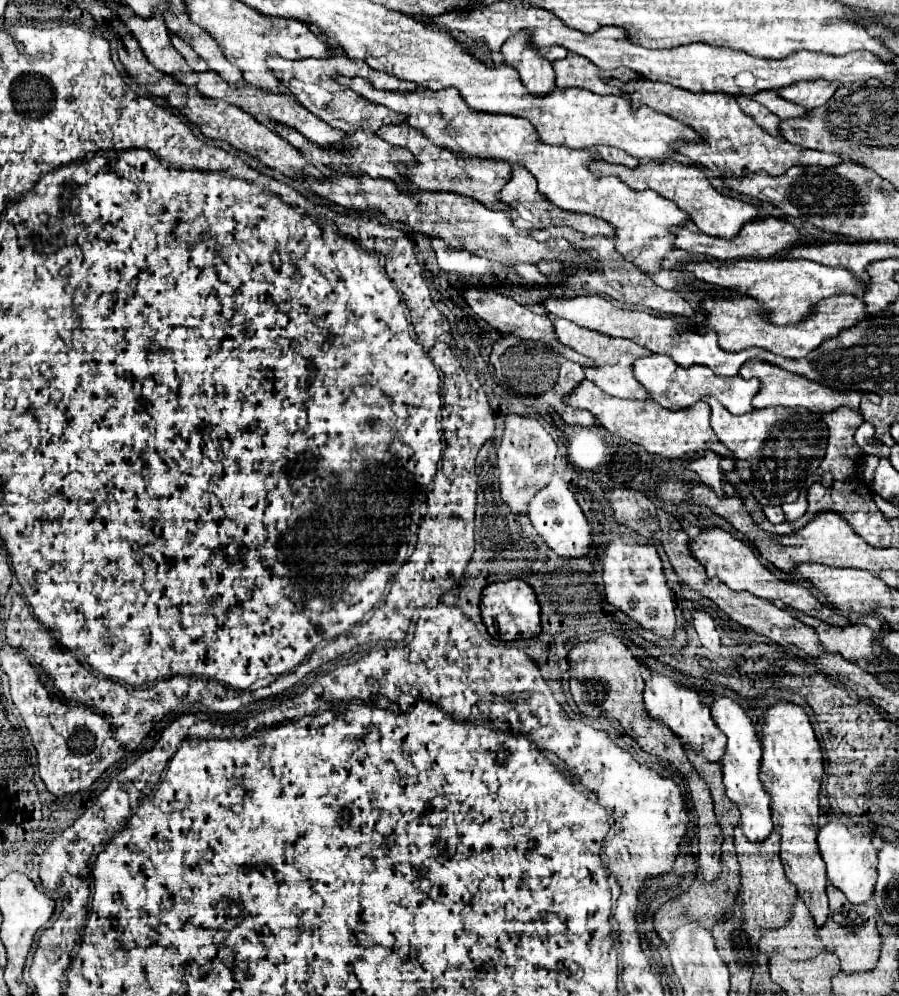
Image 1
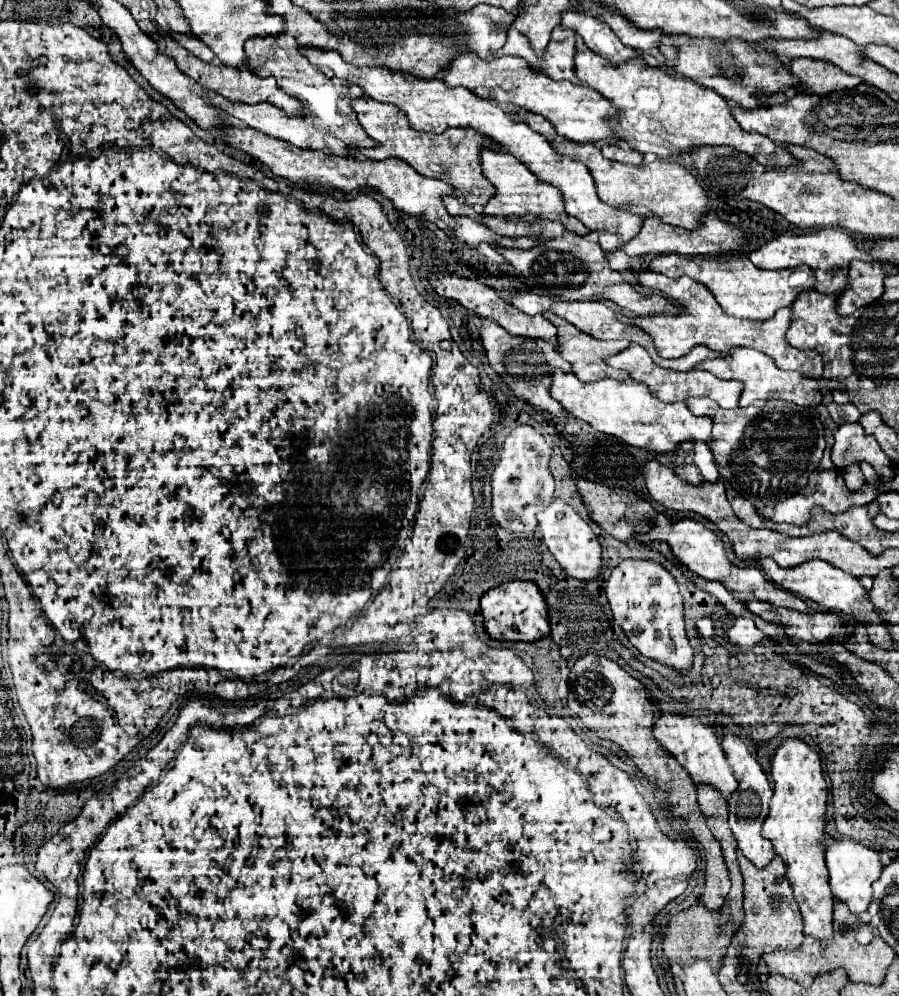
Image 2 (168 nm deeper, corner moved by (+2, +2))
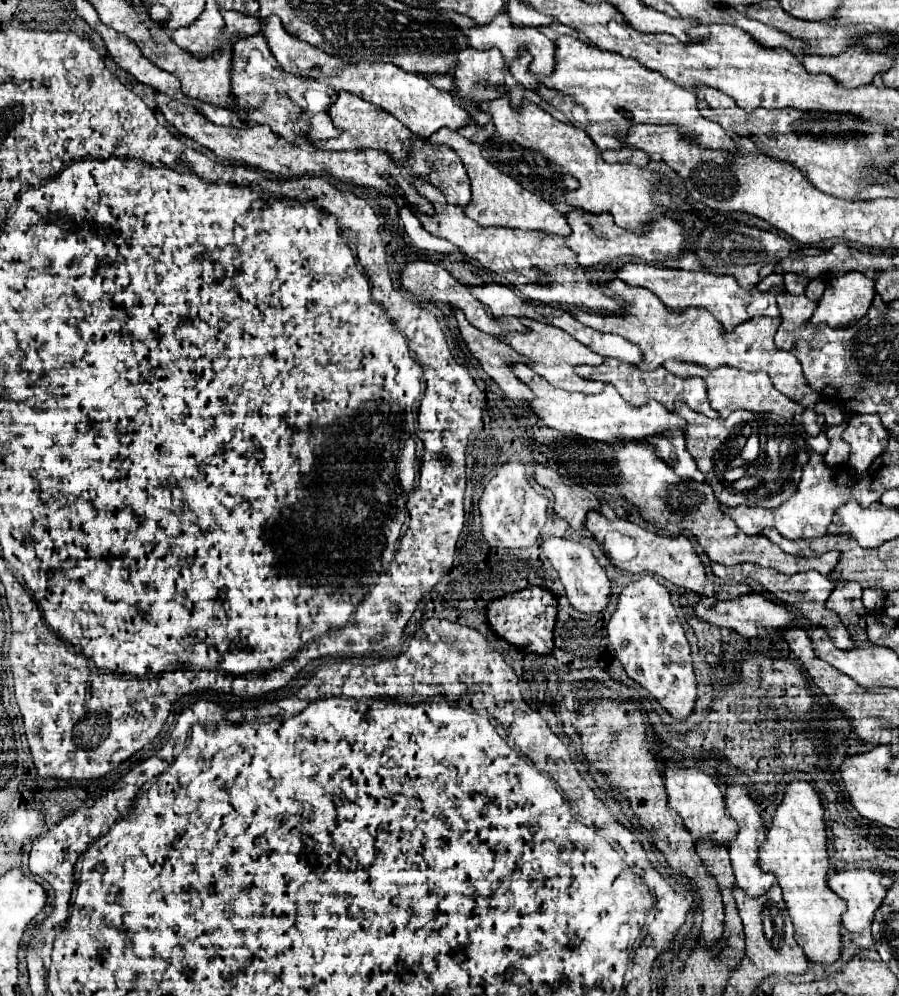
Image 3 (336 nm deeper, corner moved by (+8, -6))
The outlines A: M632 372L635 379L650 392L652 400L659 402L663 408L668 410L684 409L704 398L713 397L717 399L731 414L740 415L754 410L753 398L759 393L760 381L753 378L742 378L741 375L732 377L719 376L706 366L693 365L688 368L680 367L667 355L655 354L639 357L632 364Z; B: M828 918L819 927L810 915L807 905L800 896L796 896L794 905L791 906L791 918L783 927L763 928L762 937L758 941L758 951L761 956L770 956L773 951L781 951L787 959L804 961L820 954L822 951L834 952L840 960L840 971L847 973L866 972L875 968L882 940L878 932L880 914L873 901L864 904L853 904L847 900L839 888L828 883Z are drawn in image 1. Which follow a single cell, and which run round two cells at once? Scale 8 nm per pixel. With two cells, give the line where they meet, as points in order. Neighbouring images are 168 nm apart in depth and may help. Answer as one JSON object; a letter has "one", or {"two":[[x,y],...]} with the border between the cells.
{"A":"one","B":"one"}

